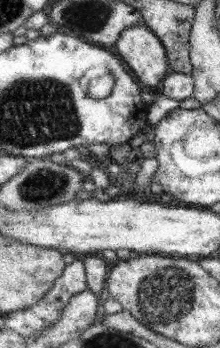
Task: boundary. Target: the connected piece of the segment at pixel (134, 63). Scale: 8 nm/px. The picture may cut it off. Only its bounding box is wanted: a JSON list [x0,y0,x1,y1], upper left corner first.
[116,23,172,90]

